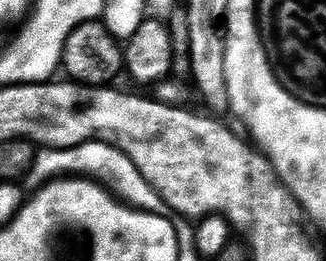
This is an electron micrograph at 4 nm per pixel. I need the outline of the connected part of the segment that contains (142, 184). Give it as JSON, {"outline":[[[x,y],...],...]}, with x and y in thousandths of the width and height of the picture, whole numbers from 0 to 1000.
{"outline":[[[310,536],[264,544],[233,567],[150,567],[123,579],[110,594],[101,632],[80,663],[77,693],[83,690],[86,705],[80,705],[80,716],[95,728],[113,728],[138,701],[160,693],[169,678],[196,667],[239,663],[245,655],[239,651],[242,602],[248,605],[248,628],[255,640],[279,651],[322,651],[353,690],[371,732],[387,736],[390,747],[408,751],[426,770],[417,778],[426,778],[439,805],[451,812],[463,808],[466,816],[488,824],[503,824],[509,816],[512,793],[506,774],[497,766],[491,743],[485,743],[485,736],[445,693],[445,682],[433,667],[433,651],[423,648],[417,628],[411,628],[408,609],[380,579],[371,579],[356,556]]]}

